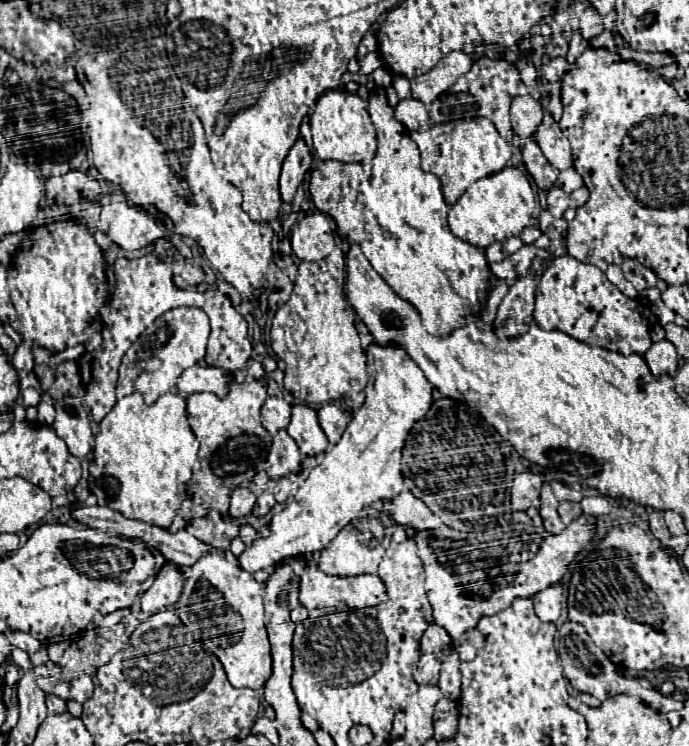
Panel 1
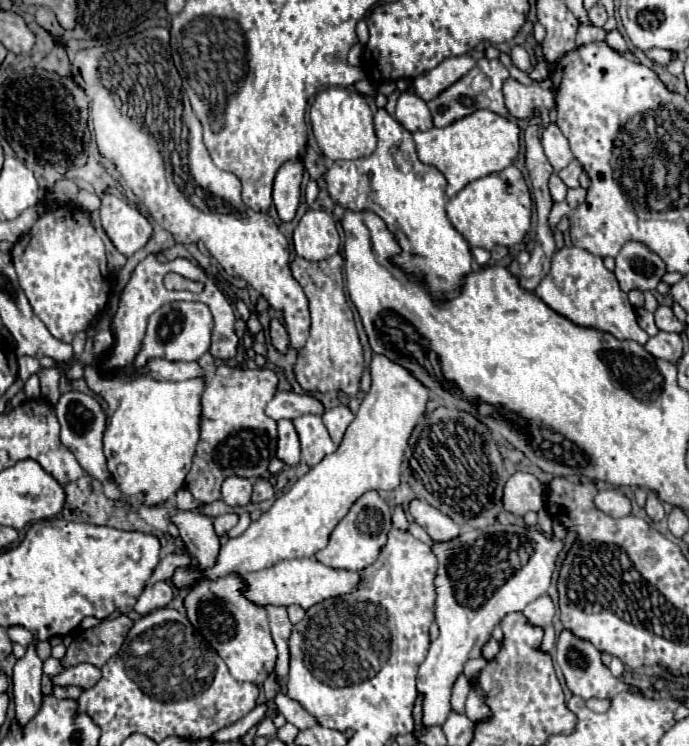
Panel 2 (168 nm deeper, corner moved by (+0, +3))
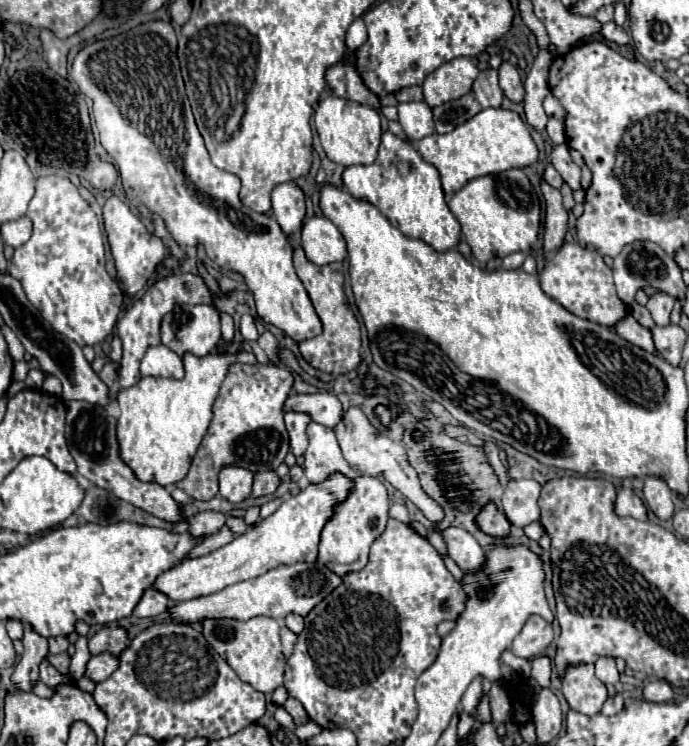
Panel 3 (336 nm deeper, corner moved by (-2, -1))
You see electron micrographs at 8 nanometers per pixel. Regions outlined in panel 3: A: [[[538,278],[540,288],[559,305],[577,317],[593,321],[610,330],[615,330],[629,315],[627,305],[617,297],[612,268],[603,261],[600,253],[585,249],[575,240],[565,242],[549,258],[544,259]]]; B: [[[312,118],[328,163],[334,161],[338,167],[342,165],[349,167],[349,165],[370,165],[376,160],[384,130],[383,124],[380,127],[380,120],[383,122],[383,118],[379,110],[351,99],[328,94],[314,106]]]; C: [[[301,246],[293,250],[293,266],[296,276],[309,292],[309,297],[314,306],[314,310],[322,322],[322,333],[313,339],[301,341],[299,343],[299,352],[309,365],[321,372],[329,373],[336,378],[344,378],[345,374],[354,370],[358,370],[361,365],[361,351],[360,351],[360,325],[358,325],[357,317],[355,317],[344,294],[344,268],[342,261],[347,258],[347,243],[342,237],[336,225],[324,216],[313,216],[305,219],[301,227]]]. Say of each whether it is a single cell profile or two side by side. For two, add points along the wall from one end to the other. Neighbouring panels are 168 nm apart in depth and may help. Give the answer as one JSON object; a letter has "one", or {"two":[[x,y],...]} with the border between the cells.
{"A":"one","B":"one","C":{"two":[[301,246],[300,248],[305,256],[315,264],[341,262]]}}

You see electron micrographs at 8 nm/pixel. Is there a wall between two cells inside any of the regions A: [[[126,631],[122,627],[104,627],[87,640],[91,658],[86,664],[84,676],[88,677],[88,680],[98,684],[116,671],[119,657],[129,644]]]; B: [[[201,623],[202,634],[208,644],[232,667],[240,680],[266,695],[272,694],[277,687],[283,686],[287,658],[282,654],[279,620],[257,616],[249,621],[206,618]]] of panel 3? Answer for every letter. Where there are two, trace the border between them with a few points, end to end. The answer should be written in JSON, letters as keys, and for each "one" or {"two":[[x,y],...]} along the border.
{"A":{"two":[[91,656],[101,652],[109,652],[118,658]]},"B":"one"}

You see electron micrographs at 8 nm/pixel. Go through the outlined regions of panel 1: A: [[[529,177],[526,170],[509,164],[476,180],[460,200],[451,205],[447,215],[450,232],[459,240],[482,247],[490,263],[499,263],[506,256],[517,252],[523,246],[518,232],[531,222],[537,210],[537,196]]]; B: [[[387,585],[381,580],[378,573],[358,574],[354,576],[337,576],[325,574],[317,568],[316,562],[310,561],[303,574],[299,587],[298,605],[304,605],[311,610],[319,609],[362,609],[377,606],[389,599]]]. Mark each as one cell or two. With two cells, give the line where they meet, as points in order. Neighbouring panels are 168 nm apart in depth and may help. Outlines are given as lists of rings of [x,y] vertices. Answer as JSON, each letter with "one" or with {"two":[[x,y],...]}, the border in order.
{"A":{"two":[[517,235],[510,235],[504,239],[493,241],[483,248]]},"B":"one"}

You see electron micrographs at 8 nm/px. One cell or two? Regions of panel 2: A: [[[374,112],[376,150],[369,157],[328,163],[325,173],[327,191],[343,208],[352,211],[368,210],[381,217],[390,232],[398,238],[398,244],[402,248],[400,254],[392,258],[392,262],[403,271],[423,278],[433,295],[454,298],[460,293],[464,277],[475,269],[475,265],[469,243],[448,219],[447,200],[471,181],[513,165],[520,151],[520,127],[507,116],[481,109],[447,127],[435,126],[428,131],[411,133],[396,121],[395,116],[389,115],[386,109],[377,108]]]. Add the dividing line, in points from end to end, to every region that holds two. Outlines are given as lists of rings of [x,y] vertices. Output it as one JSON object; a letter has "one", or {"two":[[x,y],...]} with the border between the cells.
{"A":{"two":[[412,133],[417,156],[425,164],[433,166],[445,178],[444,192],[447,199]]}}

